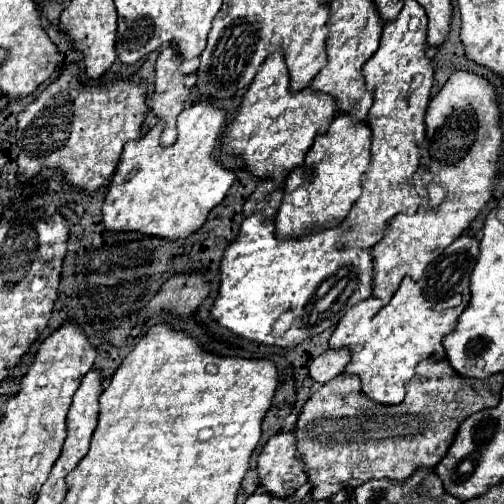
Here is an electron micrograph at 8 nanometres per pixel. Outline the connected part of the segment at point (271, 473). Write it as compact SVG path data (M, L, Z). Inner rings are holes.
M294 430L290 432L278 432L274 434L260 458L258 458L258 476L260 476L260 484L266 488L266 492L274 492L274 496L290 496L294 494L304 482L308 482L308 474L304 470L304 462L296 450L296 436Z

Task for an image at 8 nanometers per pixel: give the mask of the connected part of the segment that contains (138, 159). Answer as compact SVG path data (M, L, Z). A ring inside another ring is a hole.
M202 98L194 104L190 104L188 108L182 110L182 114L178 116L178 140L172 146L162 146L160 144L160 134L164 130L164 120L158 120L156 126L152 126L142 138L132 140L124 146L120 164L112 176L110 182L110 190L106 194L106 202L104 202L104 226L106 230L136 230L142 234L150 234L150 236L160 236L166 240L178 240L178 238L186 238L192 232L196 232L208 212L218 206L226 192L230 190L230 186L236 180L234 170L224 168L222 164L218 164L216 160L216 142L222 138L224 134L224 126L228 124L228 110L224 108L214 108L212 100Z

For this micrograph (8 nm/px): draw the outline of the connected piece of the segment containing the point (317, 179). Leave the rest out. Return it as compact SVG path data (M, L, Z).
M348 112L338 114L330 128L314 140L312 148L306 152L302 166L294 168L286 176L284 200L276 214L278 236L300 236L308 230L326 228L346 218L348 210L362 194L362 178L366 176L372 158L370 146L372 130L368 122L360 122L352 118Z

